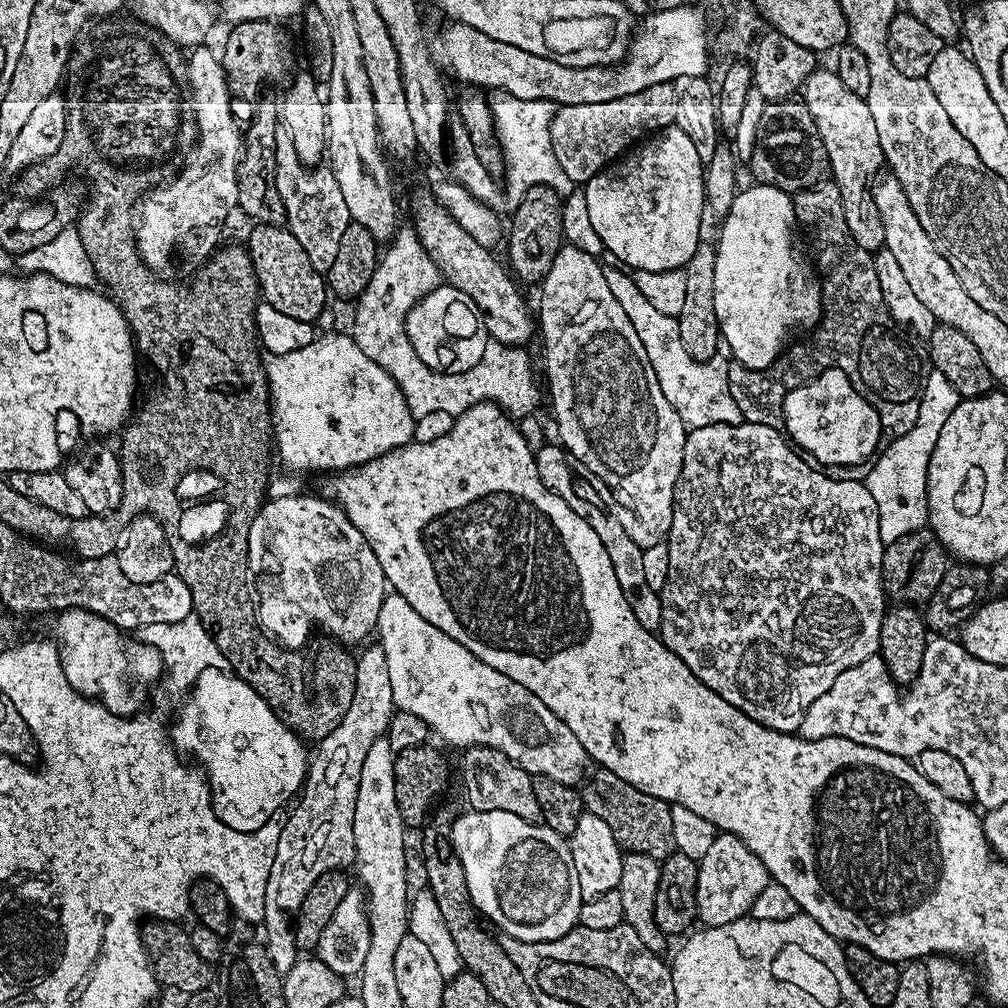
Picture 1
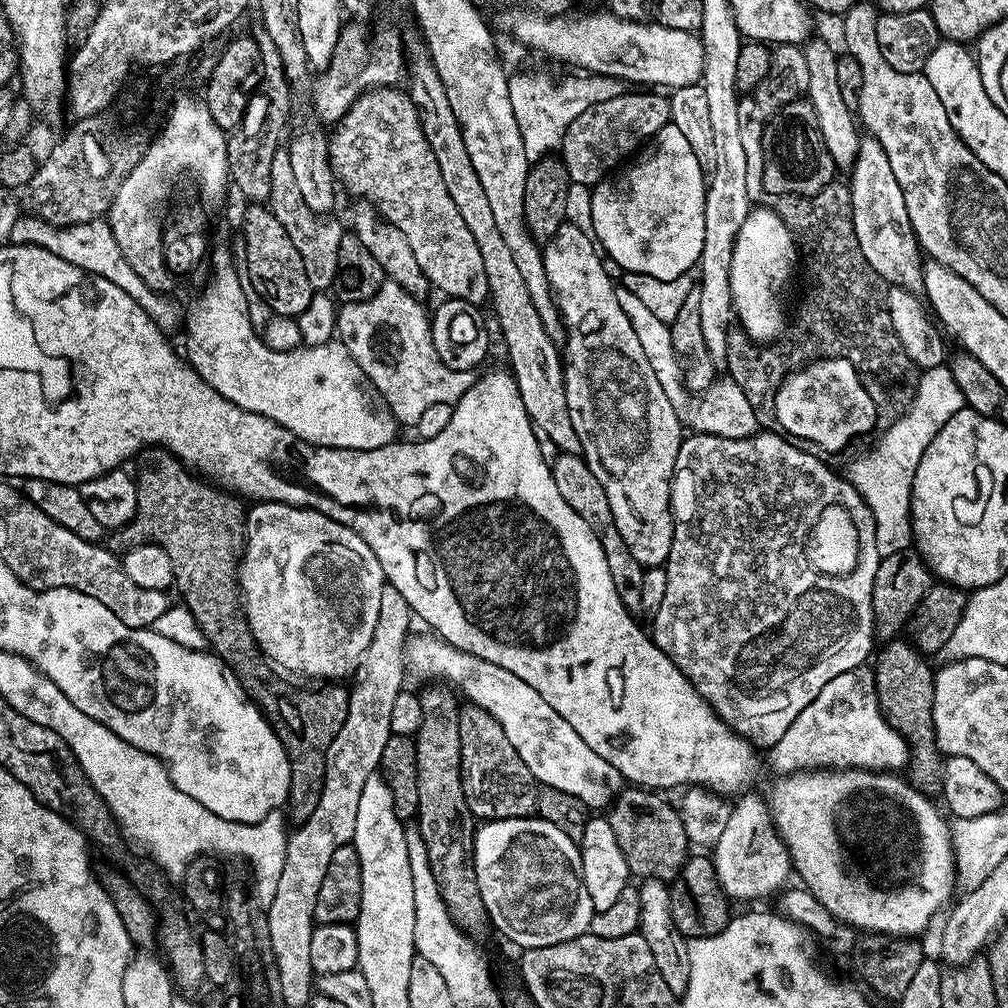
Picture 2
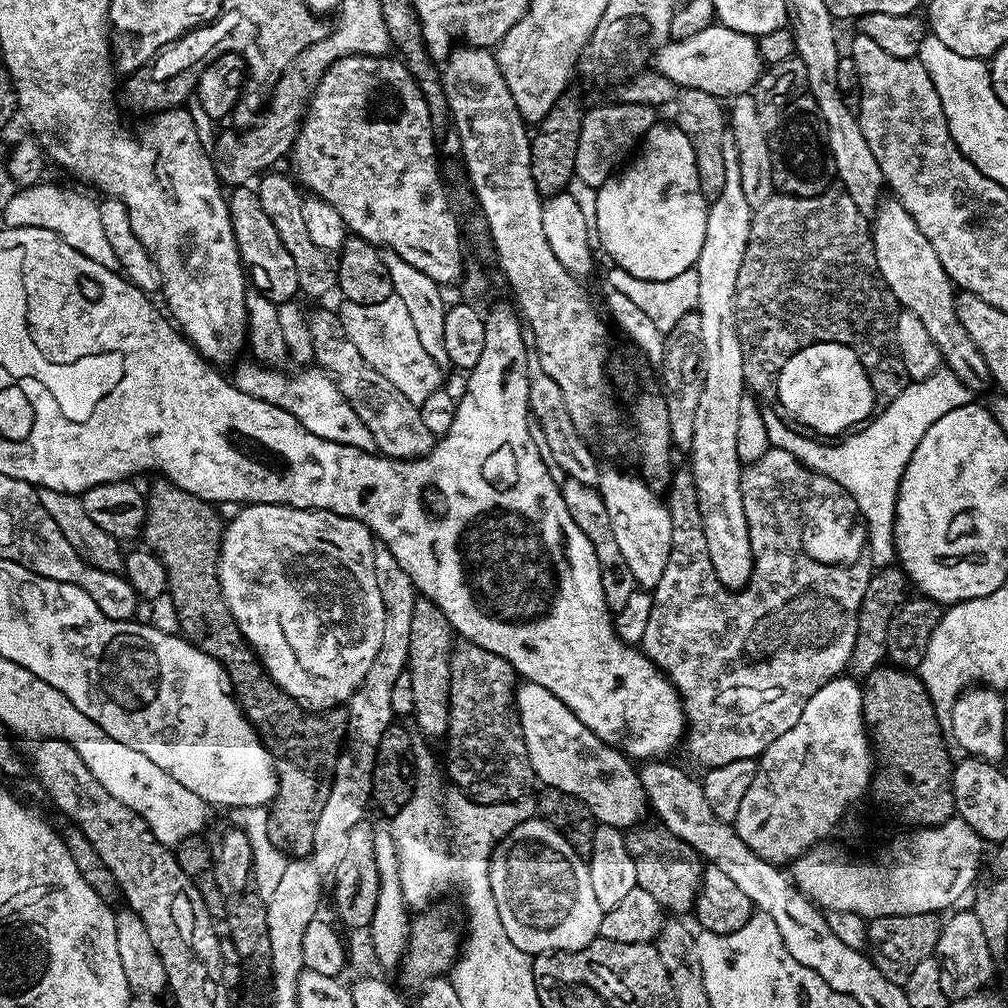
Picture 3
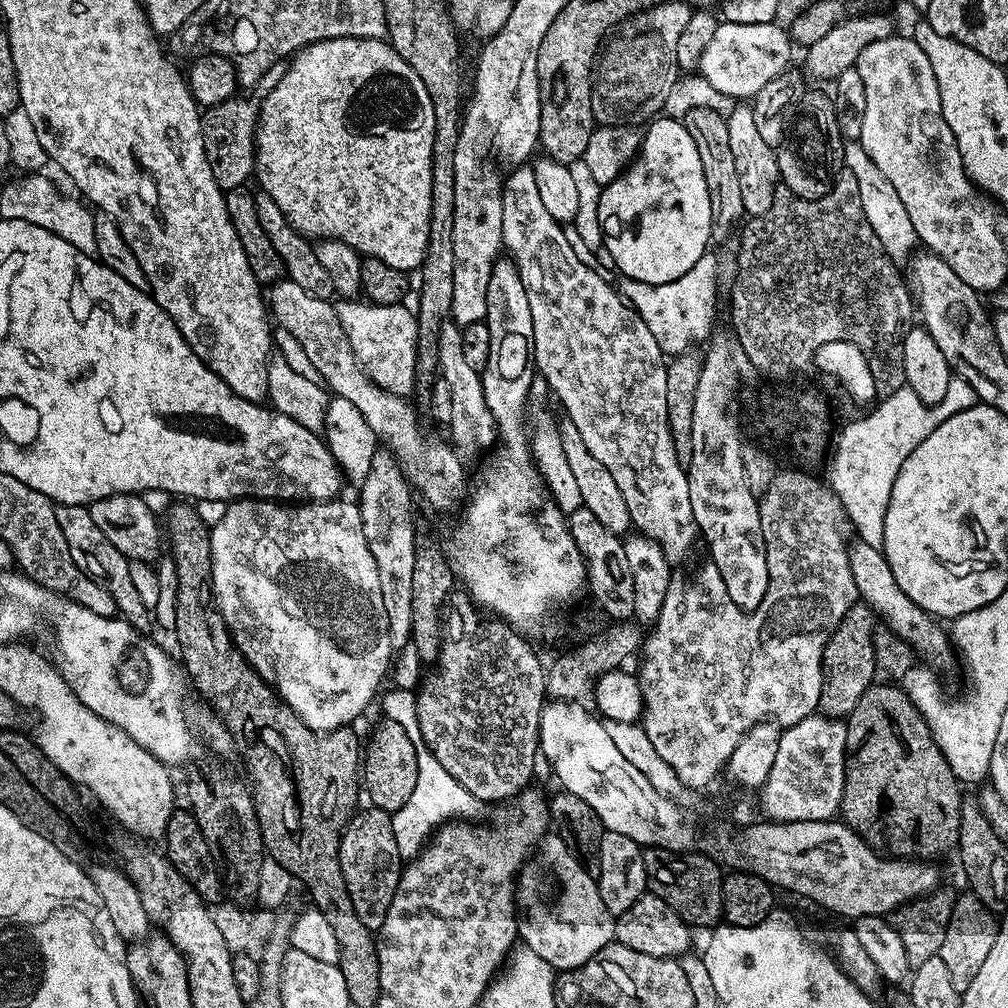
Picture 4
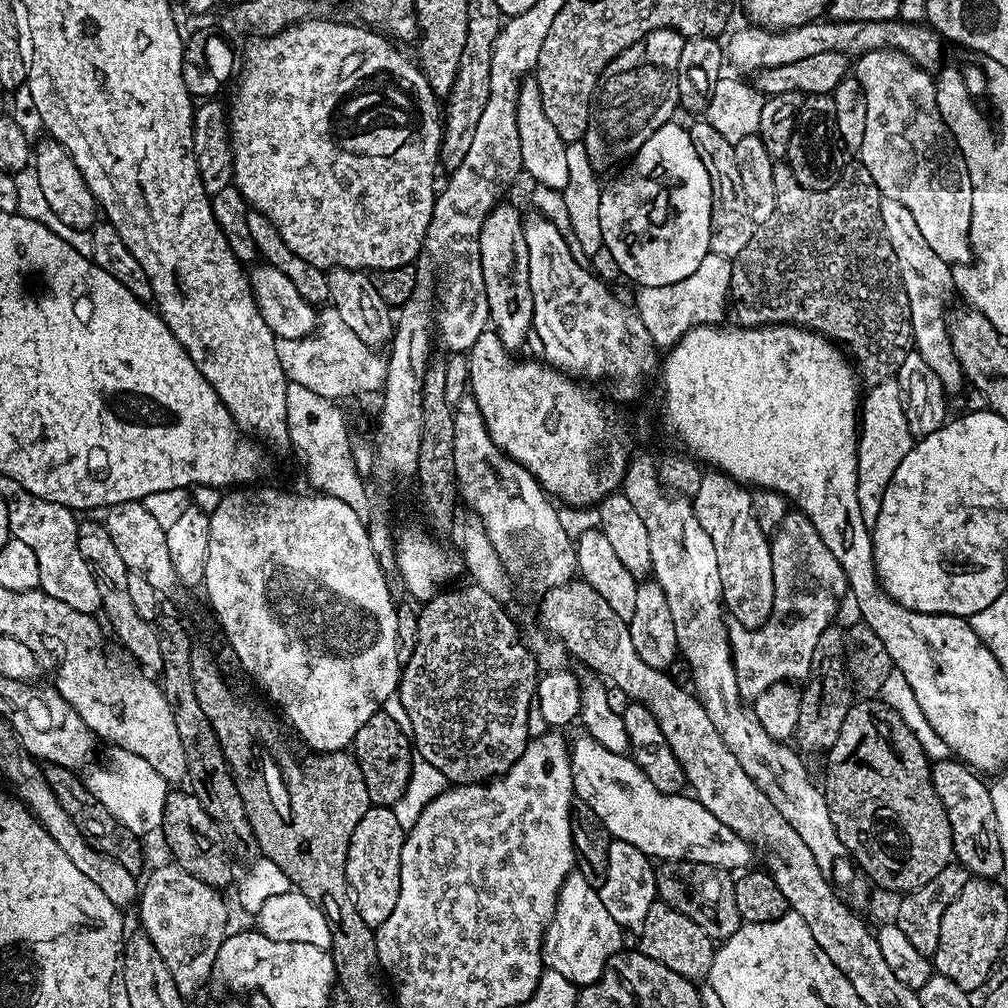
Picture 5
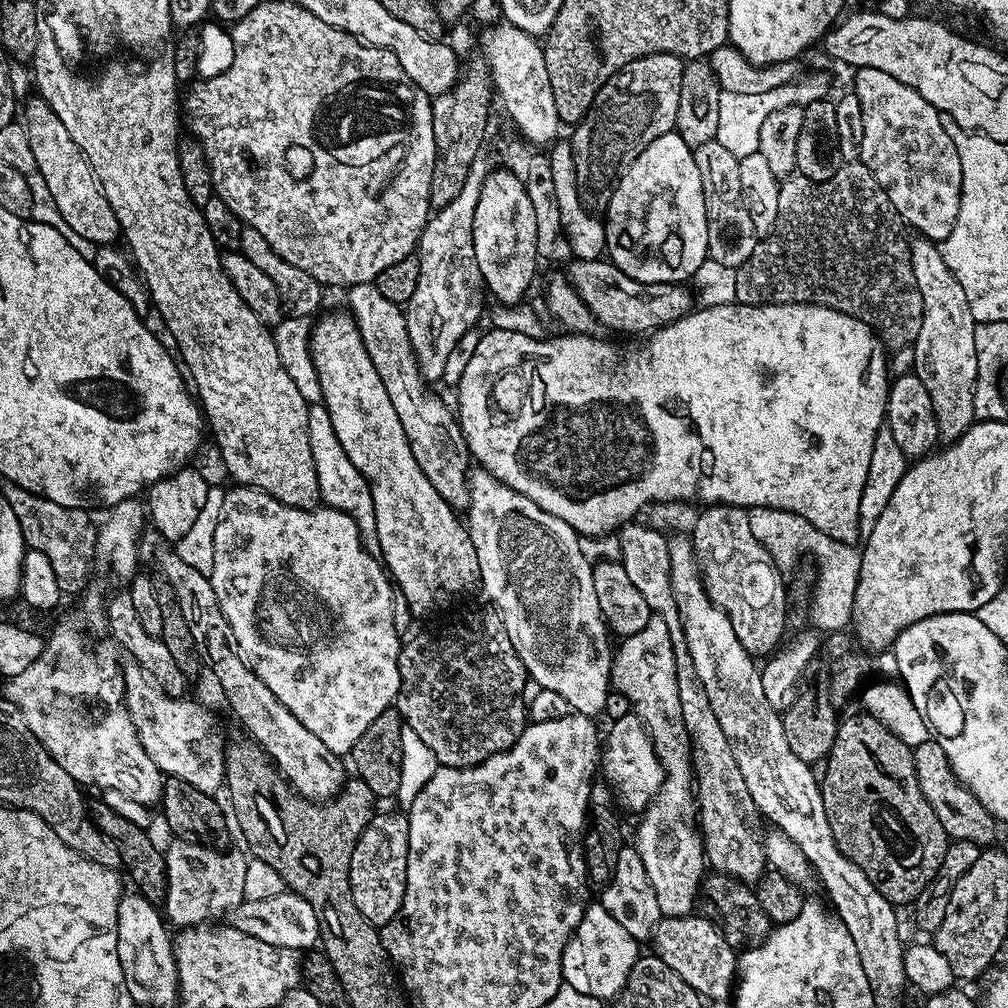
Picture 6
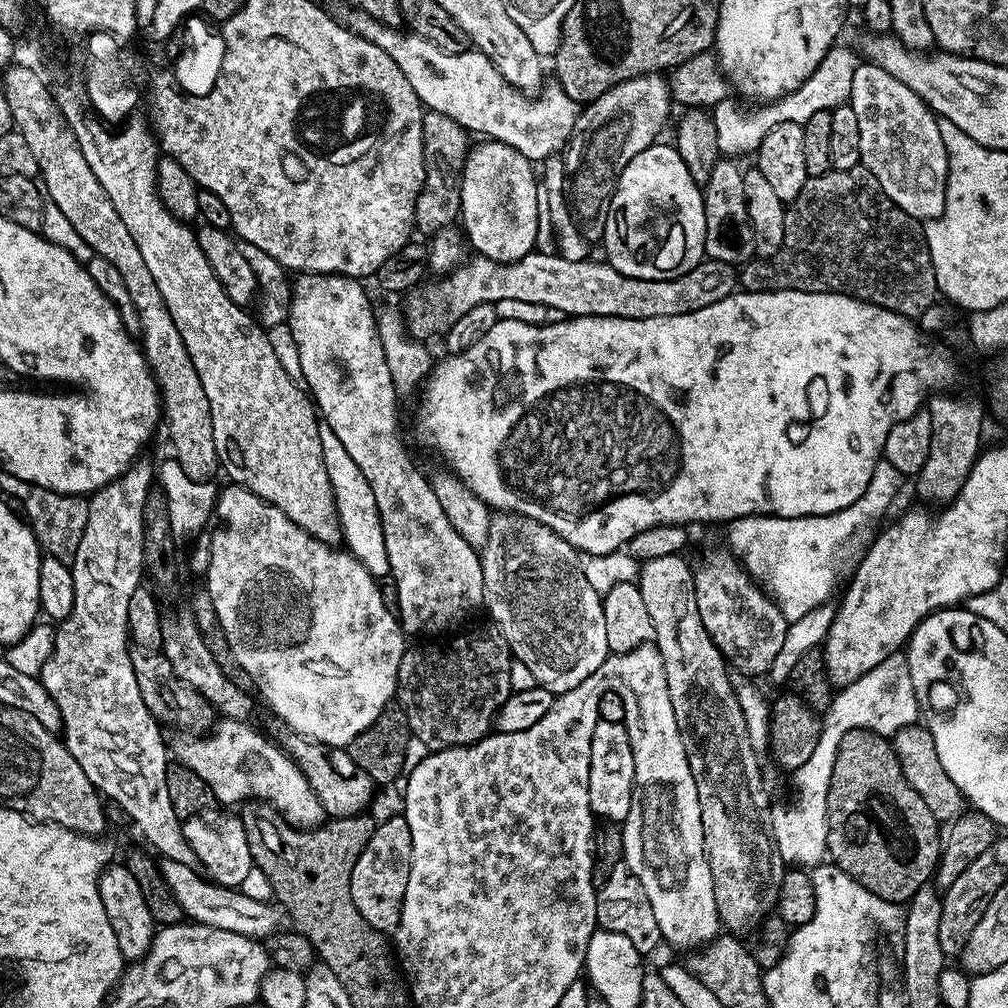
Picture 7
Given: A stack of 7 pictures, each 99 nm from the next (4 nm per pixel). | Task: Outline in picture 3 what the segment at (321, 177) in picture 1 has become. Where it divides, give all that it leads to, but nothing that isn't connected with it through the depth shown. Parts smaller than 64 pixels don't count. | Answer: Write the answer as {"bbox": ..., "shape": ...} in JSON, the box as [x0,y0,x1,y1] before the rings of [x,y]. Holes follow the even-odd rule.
{"bbox":[255,170,338,297],"shape":[[[269,170],[263,173],[255,185],[255,190],[262,202],[262,210],[266,210],[270,222],[274,222],[274,230],[278,230],[278,238],[282,238],[282,246],[286,246],[290,258],[294,258],[294,267],[298,270],[300,291],[305,297],[307,295],[324,296],[327,292],[335,293],[338,285],[333,257],[329,253],[323,252],[318,246],[314,246],[310,233],[306,231],[306,218],[302,218],[302,205],[305,197],[300,196],[301,189],[290,176],[288,178],[276,171]]]}

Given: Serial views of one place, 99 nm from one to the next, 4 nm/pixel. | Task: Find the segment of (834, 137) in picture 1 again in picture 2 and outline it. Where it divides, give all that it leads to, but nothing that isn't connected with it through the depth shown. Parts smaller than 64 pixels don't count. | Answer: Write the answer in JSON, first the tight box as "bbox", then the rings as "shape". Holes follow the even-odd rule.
{"bbox":[850,135,925,293],"shape":[[[865,135],[861,139],[860,155],[850,169],[850,175],[854,234],[866,262],[870,262],[873,270],[889,285],[923,293],[925,261],[920,260],[922,249],[912,229],[910,214],[906,214],[906,198],[902,198],[902,186],[898,186],[898,178],[894,178],[886,150],[882,150],[873,136]]]}

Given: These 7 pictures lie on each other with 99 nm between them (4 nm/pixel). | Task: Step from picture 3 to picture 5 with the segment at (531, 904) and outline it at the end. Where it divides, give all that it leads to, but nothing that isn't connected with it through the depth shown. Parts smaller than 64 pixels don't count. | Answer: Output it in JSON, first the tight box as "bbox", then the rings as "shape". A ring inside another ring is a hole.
{"bbox":[544,870,625,986],"shape":[[[573,870],[560,891],[556,913],[544,930],[544,967],[562,974],[562,978],[572,984],[587,986],[600,978],[608,959],[625,947],[624,936],[625,929],[614,922],[610,910],[602,906],[597,885],[589,882],[579,870]]]}

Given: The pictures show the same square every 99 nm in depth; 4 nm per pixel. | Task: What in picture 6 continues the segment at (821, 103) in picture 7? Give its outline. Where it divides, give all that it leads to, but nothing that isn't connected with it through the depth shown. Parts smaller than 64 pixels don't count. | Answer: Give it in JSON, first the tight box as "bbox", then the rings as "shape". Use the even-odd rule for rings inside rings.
{"bbox":[715,73,829,157],"shape":[[[822,73],[813,76],[801,75],[793,84],[778,86],[778,90],[770,90],[766,94],[730,94],[721,92],[718,102],[718,134],[715,140],[722,142],[730,154],[741,157],[754,154],[758,150],[758,130],[762,130],[762,122],[766,117],[774,114],[774,110],[782,110],[782,106],[799,104],[801,106],[823,100],[829,95],[828,80]]]}

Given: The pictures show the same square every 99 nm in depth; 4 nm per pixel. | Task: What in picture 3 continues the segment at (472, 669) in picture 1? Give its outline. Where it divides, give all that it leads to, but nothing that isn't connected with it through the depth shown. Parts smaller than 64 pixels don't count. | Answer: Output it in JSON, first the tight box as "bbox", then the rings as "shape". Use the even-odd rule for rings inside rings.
{"bbox":[514,684,646,830],"shape":[[[521,684],[514,692],[514,707],[535,779],[539,783],[541,780],[541,785],[582,798],[600,824],[621,830],[639,825],[644,808],[646,812],[646,797],[633,761],[598,739],[550,690],[537,684]]]}

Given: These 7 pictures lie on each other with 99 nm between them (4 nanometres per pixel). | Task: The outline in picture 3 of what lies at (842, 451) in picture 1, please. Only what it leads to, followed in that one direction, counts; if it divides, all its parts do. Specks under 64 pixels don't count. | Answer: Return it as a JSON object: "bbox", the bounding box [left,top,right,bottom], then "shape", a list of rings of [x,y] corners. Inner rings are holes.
{"bbox":[778,345,876,438],"shape":[[[806,345],[796,356],[789,358],[778,376],[779,391],[784,398],[786,395],[783,411],[792,414],[805,425],[802,425],[805,429],[818,432],[816,434],[822,438],[837,437],[865,423],[876,408],[862,364],[851,358],[844,358],[841,364],[836,364],[841,357],[841,346]],[[828,356],[832,356],[832,364],[828,364]],[[821,359],[824,364],[820,364]]]}

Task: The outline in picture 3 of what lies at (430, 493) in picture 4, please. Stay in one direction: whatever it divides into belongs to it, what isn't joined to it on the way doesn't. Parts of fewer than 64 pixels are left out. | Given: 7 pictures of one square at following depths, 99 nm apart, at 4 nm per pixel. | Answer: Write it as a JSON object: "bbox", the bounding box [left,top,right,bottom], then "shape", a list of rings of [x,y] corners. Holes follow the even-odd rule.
{"bbox":[308,308,436,460],"shape":[[[320,308],[308,318],[308,325],[314,337],[315,365],[327,372],[338,386],[351,409],[370,431],[377,451],[394,460],[415,460],[431,453],[436,437],[425,425],[419,405],[410,402],[398,386],[368,365],[358,346],[345,334],[339,315],[333,309]]]}

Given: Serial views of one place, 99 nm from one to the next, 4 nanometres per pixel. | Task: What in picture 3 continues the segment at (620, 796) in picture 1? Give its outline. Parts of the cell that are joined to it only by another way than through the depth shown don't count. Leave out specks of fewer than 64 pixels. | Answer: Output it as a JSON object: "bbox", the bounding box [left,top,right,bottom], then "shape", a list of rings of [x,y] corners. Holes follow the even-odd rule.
{"bbox":[625,826,705,914],"shape":[[[636,826],[625,835],[626,850],[634,860],[636,887],[646,890],[654,897],[660,907],[672,914],[691,913],[700,889],[700,877],[704,875],[705,865],[689,844],[682,842],[663,826],[644,828]]]}

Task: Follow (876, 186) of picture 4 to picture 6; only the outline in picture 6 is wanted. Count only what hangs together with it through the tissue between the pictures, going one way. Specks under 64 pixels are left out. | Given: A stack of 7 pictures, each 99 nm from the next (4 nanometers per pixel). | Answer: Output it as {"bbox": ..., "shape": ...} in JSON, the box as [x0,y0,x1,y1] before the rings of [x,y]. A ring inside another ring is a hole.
{"bbox":[911,238,978,442],"shape":[[[916,238],[911,241],[912,269],[914,282],[918,282],[918,294],[922,294],[922,330],[918,330],[918,338],[911,345],[912,360],[916,363],[914,375],[922,378],[922,386],[930,394],[930,402],[934,406],[934,418],[938,422],[940,440],[951,442],[958,439],[972,424],[977,423],[974,414],[974,386],[978,376],[978,361],[974,348],[974,332],[977,326],[974,314],[970,314],[970,302],[966,302],[966,293],[954,274],[946,266],[939,247],[933,241]]]}

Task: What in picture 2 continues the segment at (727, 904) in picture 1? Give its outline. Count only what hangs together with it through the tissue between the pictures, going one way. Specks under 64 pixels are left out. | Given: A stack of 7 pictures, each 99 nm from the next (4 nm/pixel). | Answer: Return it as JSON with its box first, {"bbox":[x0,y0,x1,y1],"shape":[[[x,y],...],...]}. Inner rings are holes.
{"bbox":[710,794,793,901],"shape":[[[744,794],[739,797],[740,801],[732,804],[730,822],[726,822],[726,827],[722,830],[722,838],[718,838],[715,848],[711,849],[710,855],[712,865],[716,867],[718,882],[724,888],[724,894],[729,901],[736,900],[756,900],[759,896],[768,896],[771,892],[779,893],[781,889],[789,883],[788,875],[793,875],[792,855],[788,853],[787,843],[777,832],[771,819],[770,809],[763,799],[756,796]]]}

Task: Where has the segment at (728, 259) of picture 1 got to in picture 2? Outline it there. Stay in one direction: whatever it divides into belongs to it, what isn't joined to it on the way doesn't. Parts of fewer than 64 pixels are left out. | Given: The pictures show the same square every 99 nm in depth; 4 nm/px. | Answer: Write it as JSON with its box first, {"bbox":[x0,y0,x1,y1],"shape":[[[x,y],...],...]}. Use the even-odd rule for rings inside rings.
{"bbox":[730,207,798,342],"shape":[[[753,207],[746,220],[742,222],[742,228],[738,230],[738,238],[734,242],[734,254],[730,258],[732,311],[739,327],[743,328],[745,334],[752,341],[772,342],[784,332],[782,330],[786,314],[780,308],[780,288],[790,283],[793,279],[792,271],[795,268],[798,268],[798,249],[796,240],[790,234],[786,222],[782,222],[782,218],[776,212],[775,207]]]}

